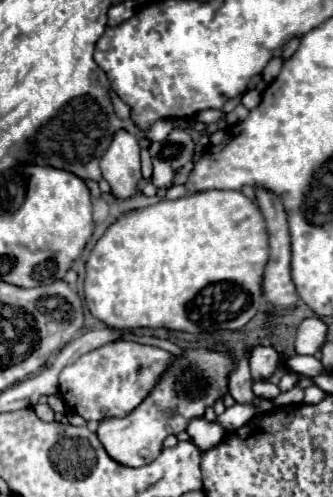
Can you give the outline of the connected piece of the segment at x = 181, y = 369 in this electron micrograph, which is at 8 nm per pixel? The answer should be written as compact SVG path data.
M184 350L182 358L174 358L164 372L152 394L126 418L106 418L98 426L98 438L108 456L122 466L138 468L152 462L162 452L162 442L170 434L178 434L186 428L188 420L202 416L222 394L226 394L228 372L232 370L232 358L228 354L210 350Z

